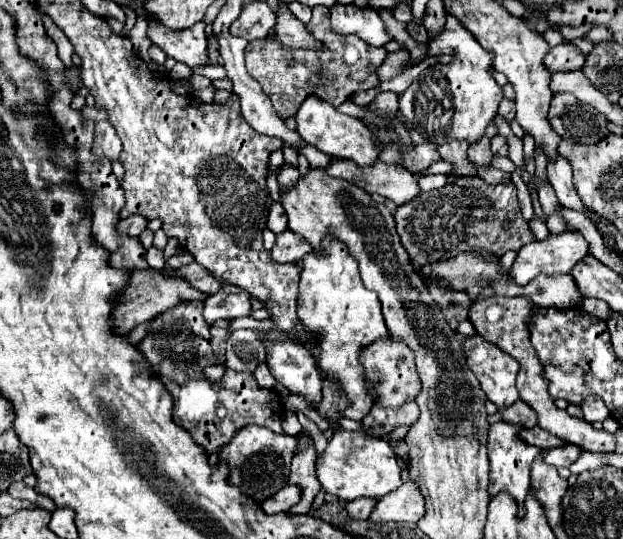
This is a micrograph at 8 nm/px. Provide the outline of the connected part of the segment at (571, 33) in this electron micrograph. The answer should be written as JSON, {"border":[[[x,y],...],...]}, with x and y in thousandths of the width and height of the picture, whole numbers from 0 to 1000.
{"border":[[[944,43],[944,46],[931,46],[931,50],[902,50],[899,58],[902,58],[902,65],[905,65],[909,72],[925,72],[925,69],[937,69],[950,50],[953,50],[953,46]]]}

